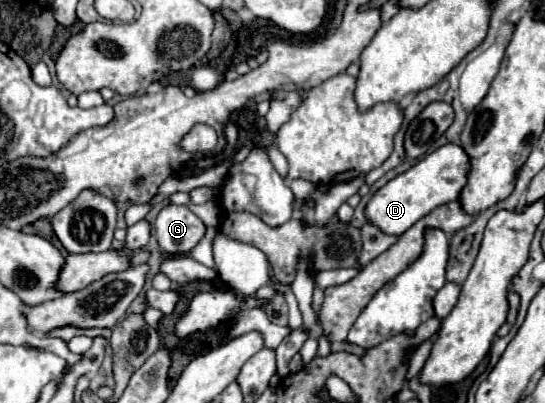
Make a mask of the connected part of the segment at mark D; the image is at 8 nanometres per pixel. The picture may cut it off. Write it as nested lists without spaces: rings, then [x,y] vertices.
[[[451,143],[443,145],[425,159],[421,159],[417,165],[413,165],[409,171],[397,175],[379,191],[375,191],[365,207],[365,217],[371,225],[379,227],[383,233],[399,237],[411,225],[415,225],[415,221],[431,213],[435,207],[459,199],[459,193],[467,183],[465,175],[467,175],[467,155],[463,153],[463,149]]]

